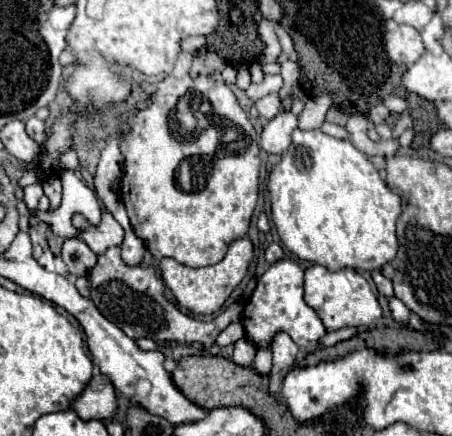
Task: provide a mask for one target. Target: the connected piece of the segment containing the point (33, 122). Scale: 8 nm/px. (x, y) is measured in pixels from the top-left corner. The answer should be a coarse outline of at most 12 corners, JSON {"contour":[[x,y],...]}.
{"contour":[[38,117],[26,121],[28,137],[38,145],[46,139],[46,125]]}

